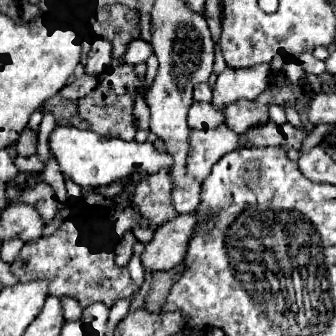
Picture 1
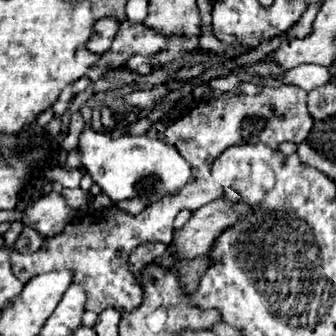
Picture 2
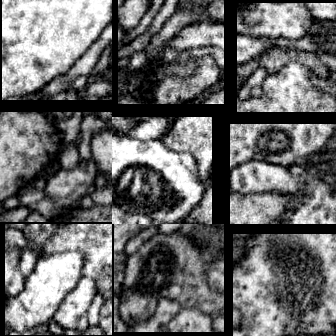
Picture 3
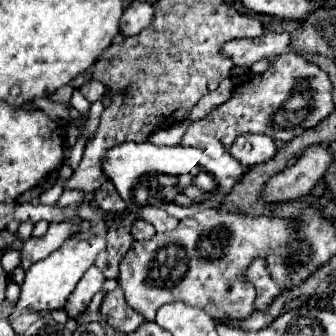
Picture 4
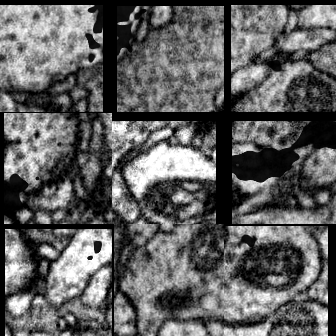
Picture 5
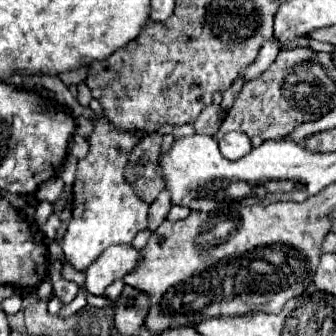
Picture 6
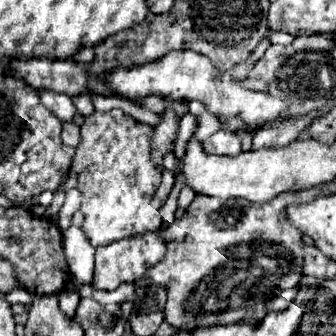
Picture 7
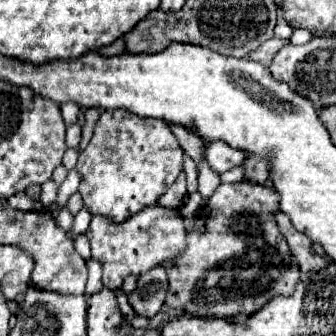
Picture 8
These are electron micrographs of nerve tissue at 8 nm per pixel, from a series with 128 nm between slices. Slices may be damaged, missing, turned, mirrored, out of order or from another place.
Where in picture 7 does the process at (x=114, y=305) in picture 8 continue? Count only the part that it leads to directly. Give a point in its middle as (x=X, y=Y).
(x=103, y=326)

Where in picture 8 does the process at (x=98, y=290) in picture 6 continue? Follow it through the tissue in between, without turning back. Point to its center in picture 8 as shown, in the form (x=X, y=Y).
(x=157, y=234)

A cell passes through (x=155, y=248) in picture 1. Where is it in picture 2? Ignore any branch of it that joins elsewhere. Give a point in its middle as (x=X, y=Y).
(x=193, y=240)

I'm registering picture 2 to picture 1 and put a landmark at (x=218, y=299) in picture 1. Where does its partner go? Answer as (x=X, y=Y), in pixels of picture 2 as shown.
(x=224, y=304)

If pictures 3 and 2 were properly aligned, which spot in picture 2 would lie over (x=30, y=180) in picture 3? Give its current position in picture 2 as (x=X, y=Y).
(x=36, y=187)

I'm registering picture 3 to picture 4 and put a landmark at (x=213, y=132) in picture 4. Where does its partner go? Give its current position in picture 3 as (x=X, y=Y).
(x=206, y=129)

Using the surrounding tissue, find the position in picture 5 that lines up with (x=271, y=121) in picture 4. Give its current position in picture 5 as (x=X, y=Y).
(x=272, y=136)

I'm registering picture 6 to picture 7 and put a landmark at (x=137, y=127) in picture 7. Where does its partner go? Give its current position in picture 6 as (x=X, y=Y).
(x=144, y=131)

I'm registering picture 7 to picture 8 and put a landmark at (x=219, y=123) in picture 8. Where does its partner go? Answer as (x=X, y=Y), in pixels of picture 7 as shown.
(x=212, y=119)

